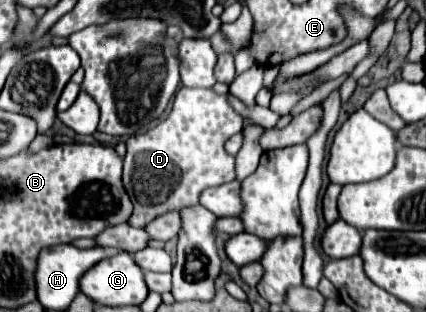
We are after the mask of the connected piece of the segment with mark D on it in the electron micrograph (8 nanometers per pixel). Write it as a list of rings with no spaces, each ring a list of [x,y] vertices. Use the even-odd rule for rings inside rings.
[[[181,88],[163,122],[125,142],[127,154],[121,180],[133,202],[129,224],[143,228],[163,212],[199,204],[199,194],[205,188],[235,180],[235,158],[225,152],[223,144],[241,128],[243,118],[229,106],[225,96],[213,94],[213,90]]]

